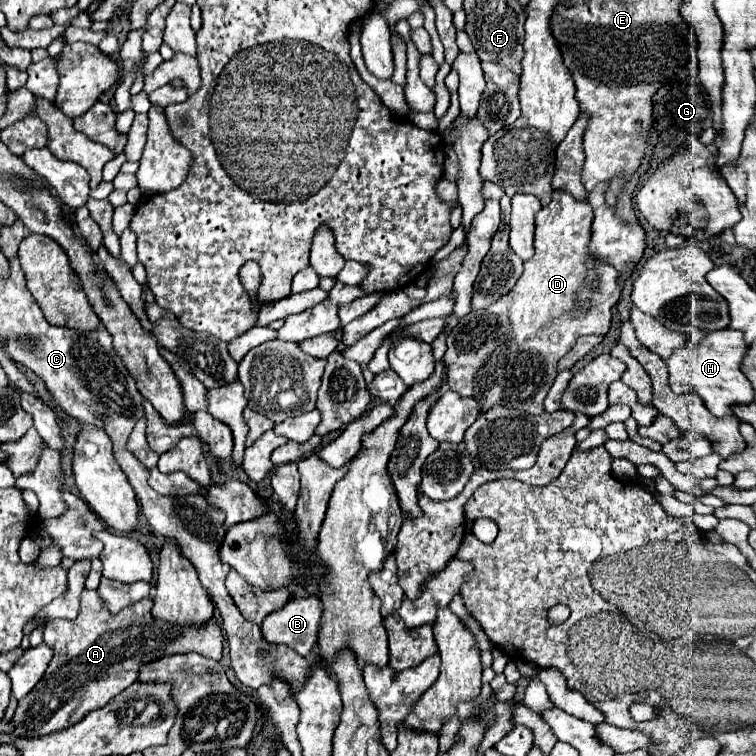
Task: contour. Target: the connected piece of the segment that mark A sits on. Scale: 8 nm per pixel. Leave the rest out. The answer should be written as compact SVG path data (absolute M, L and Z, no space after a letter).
M84 590L82 608L76 620L50 620L44 626L44 642L54 650L54 658L42 680L18 702L14 734L36 738L80 722L88 712L106 706L116 694L136 682L136 670L140 672L142 664L162 656L198 652L212 660L222 658L224 636L216 618L210 618L200 626L158 622L150 614L152 604L152 598L142 598L136 604L122 608L118 614L112 614L96 590Z

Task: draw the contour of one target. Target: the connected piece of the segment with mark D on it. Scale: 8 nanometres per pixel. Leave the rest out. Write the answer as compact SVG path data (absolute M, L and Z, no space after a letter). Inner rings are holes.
M554 190L552 192L552 200L540 208L540 212L536 214L536 232L534 232L534 256L530 260L524 262L524 272L520 276L520 280L516 282L516 286L506 294L502 296L498 302L494 302L492 306L488 306L486 310L472 310L468 316L460 318L460 324L456 328L452 328L452 332L446 336L446 344L448 344L448 350L444 354L444 364L448 366L448 386L462 394L462 396L476 396L476 400L480 400L480 408L482 412L500 404L500 406L508 406L512 408L514 404L520 404L520 412L528 412L528 414L540 414L544 412L544 398L556 378L556 366L558 366L558 360L574 346L576 338L578 336L584 336L584 334L606 334L608 328L610 328L610 314L612 314L612 308L616 306L616 302L620 300L620 286L616 284L616 270L612 266L598 266L598 270L608 270L608 282L606 284L600 284L594 292L592 290L584 290L584 276L586 276L586 250L588 250L588 236L590 236L590 224L592 224L592 208L586 200L576 200L572 194L564 192L564 190ZM576 296L580 298L590 298L590 310L584 314L584 316L568 316L568 308L572 308L572 300L576 300Z

